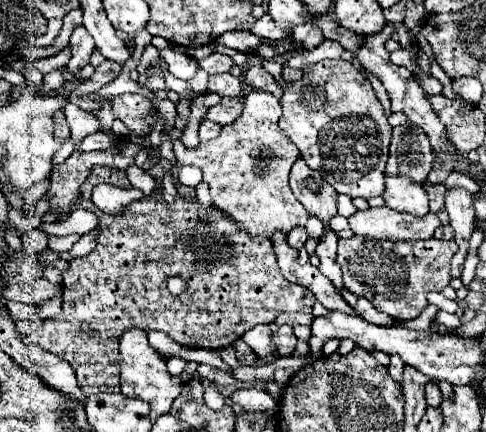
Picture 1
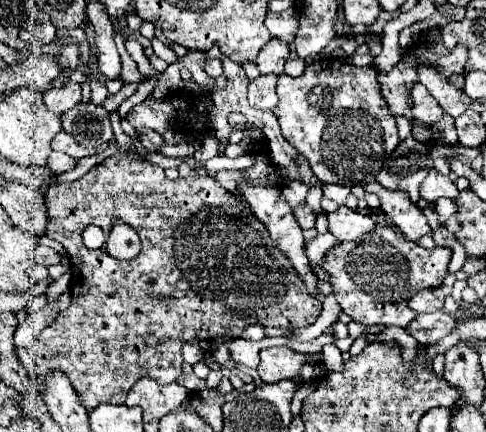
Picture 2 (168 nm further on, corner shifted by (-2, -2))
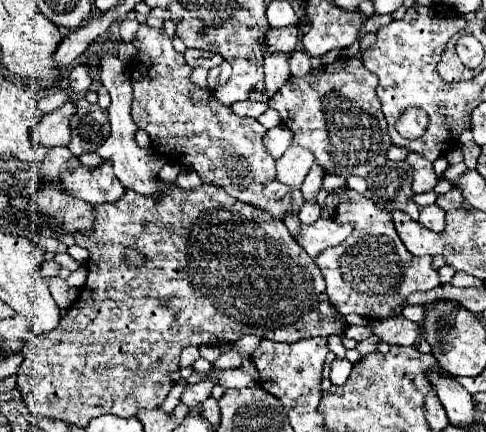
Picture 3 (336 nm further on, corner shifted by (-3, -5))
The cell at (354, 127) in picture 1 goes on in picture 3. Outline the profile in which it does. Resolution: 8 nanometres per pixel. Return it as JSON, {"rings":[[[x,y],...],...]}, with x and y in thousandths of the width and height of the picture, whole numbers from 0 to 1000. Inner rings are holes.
{"rings":[[[698,132],[681,150],[640,160],[628,178],[595,183],[562,220],[553,248],[570,252],[582,285],[607,308],[603,336],[640,345],[673,400],[755,410],[776,382],[792,382],[792,354],[805,340],[772,201],[776,174],[755,164],[739,137]]]}

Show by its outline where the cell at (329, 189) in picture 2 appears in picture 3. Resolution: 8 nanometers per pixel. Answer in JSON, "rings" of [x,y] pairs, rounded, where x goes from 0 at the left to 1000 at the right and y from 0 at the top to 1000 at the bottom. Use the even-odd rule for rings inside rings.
{"rings":[[[669,400],[669,419],[665,419],[665,428],[669,428],[673,447],[685,447],[685,438],[710,428],[710,410],[702,410],[702,405],[685,405],[685,400]]]}

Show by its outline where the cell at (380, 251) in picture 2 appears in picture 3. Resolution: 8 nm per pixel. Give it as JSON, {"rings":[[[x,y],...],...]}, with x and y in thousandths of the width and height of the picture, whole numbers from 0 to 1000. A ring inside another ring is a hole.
{"rings":[[[702,433],[689,438],[689,447],[698,456],[710,456],[714,465],[702,465],[689,493],[689,512],[698,516],[722,516],[726,521],[726,539],[693,572],[677,572],[665,586],[652,590],[648,609],[656,613],[669,655],[673,655],[673,683],[681,692],[681,701],[689,706],[689,715],[702,729],[718,729],[718,725],[735,725],[743,734],[759,734],[759,738],[792,738],[800,729],[809,729],[813,711],[829,711],[833,692],[842,678],[850,674],[883,674],[895,669],[903,660],[903,632],[887,618],[887,595],[846,595],[846,586],[837,586],[833,567],[821,558],[813,521],[805,512],[805,493],[776,484],[776,475],[747,456],[743,447],[718,438],[718,433]]]}

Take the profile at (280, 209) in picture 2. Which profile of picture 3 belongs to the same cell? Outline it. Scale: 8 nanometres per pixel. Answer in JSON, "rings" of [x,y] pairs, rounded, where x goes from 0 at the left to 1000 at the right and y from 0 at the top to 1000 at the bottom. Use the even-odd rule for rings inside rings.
{"rings":[[[294,53],[278,76],[278,109],[286,137],[265,141],[265,160],[274,160],[265,169],[274,188],[274,280],[307,308],[323,354],[401,391],[418,424],[447,428],[475,456],[529,475],[562,502],[582,507],[586,493],[619,484],[628,470],[619,442],[570,414],[566,368],[541,336],[549,299],[529,275],[484,266],[430,201],[397,197],[389,188],[397,155],[356,113],[335,63],[315,67]]]}

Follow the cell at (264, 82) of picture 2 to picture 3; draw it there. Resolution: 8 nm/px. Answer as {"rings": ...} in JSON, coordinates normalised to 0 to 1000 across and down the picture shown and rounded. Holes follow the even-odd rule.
{"rings":[[[537,95],[541,104],[541,132],[545,132],[545,197],[549,220],[566,220],[570,206],[591,188],[595,178],[595,141],[582,123],[553,123],[549,95]]]}

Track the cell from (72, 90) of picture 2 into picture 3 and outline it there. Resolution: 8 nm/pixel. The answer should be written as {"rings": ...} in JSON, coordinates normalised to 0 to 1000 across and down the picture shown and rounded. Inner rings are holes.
{"rings":[[[138,234],[126,252],[88,266],[80,285],[68,294],[68,331],[93,336],[93,340],[138,340],[146,326],[142,303],[142,275],[150,266],[150,234]]]}

